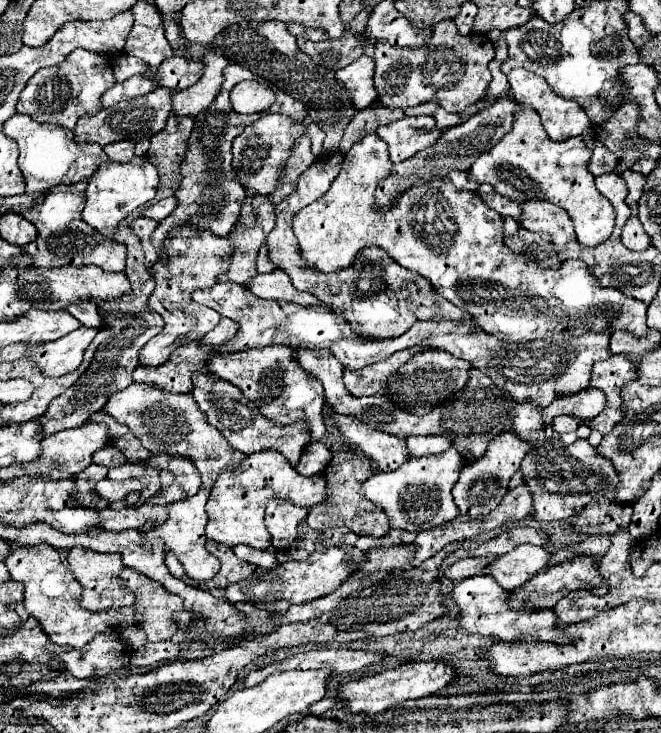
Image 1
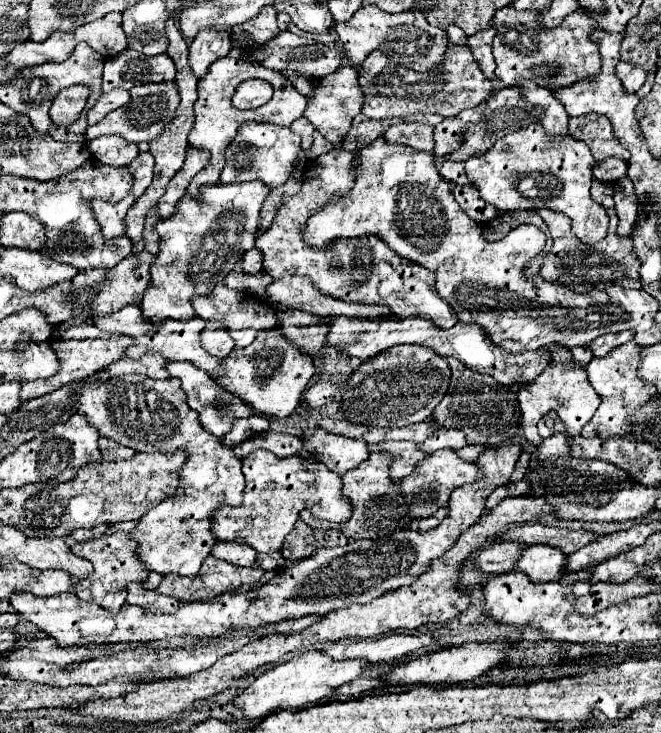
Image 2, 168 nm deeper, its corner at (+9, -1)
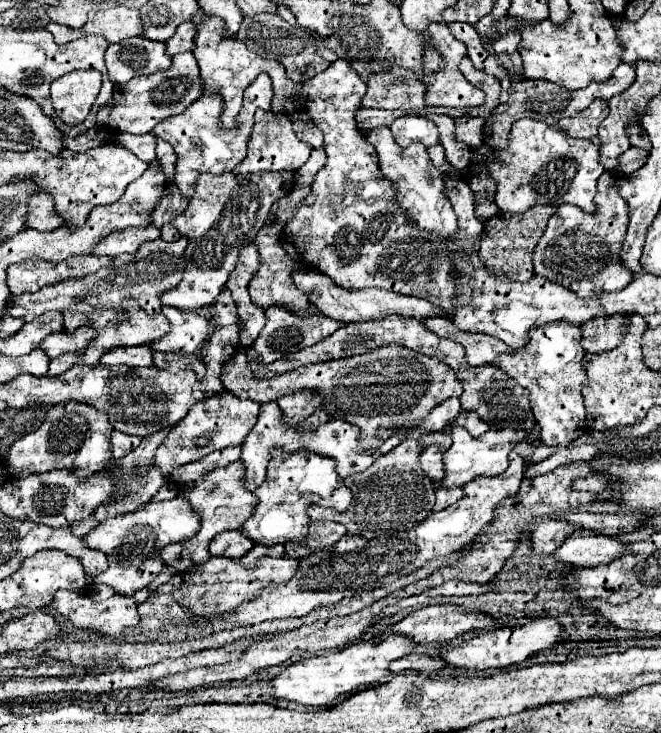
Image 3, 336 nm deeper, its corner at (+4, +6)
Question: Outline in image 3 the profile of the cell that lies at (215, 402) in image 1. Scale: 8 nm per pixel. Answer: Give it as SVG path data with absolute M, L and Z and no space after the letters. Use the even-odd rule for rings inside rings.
M154 351L154 365L160 369L166 369L170 373L180 369L190 369L198 377L204 377L204 363L198 359L198 355L180 355L180 353L156 353Z

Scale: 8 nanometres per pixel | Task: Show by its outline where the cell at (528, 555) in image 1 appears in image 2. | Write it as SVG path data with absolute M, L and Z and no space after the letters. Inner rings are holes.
M527 546L523 550L523 558L517 560L515 570L525 572L531 582L553 582L559 580L563 574L565 554L551 546Z

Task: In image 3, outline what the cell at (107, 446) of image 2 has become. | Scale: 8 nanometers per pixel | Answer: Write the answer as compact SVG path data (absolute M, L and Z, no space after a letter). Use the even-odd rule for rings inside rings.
M114 431L114 433L111 433L110 443L112 445L112 455L114 457L122 457L122 455L130 453L134 447L140 445L140 437Z

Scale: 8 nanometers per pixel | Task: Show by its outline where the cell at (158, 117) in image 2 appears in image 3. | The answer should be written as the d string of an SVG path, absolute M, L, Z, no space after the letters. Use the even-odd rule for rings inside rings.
M192 51L178 53L172 57L170 69L156 71L154 75L146 75L146 77L134 77L124 85L114 87L116 93L110 99L112 113L108 125L122 133L134 133L134 135L152 133L152 129L162 119L182 113L192 101L196 101L202 95L202 89L204 89L204 81L200 81L200 69L196 65L194 53Z

